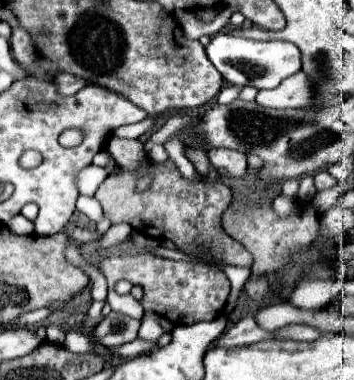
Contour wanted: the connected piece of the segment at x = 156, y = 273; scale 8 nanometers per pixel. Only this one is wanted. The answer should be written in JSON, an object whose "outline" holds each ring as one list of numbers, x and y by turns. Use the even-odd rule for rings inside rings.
{"outline":[[150,254,140,256,112,256,96,264,106,280,130,280,144,288,144,310,152,310,172,324,194,324,202,320,214,320,226,304,230,294,230,282,220,268,194,264,194,262,176,262,168,258,150,258]]}

